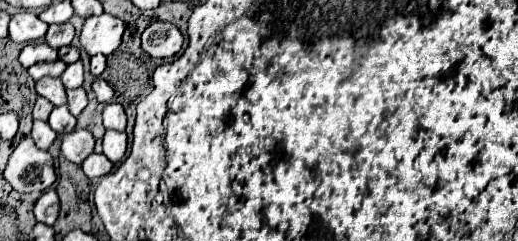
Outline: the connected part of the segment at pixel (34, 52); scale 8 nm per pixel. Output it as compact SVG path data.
M38 41L38 43L28 43L22 53L20 53L20 63L28 69L30 65L34 63L40 63L40 61L56 61L58 59L58 51L56 49L50 49L50 45L46 45L44 41Z

